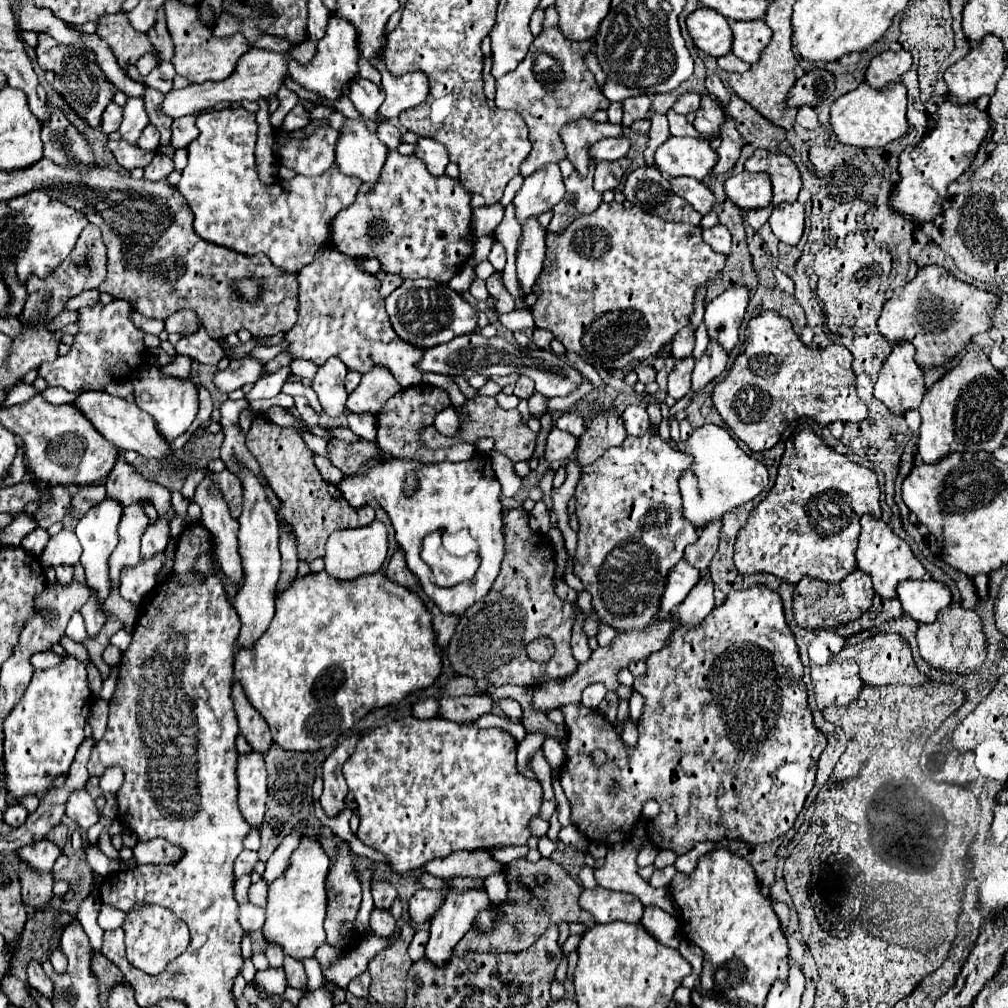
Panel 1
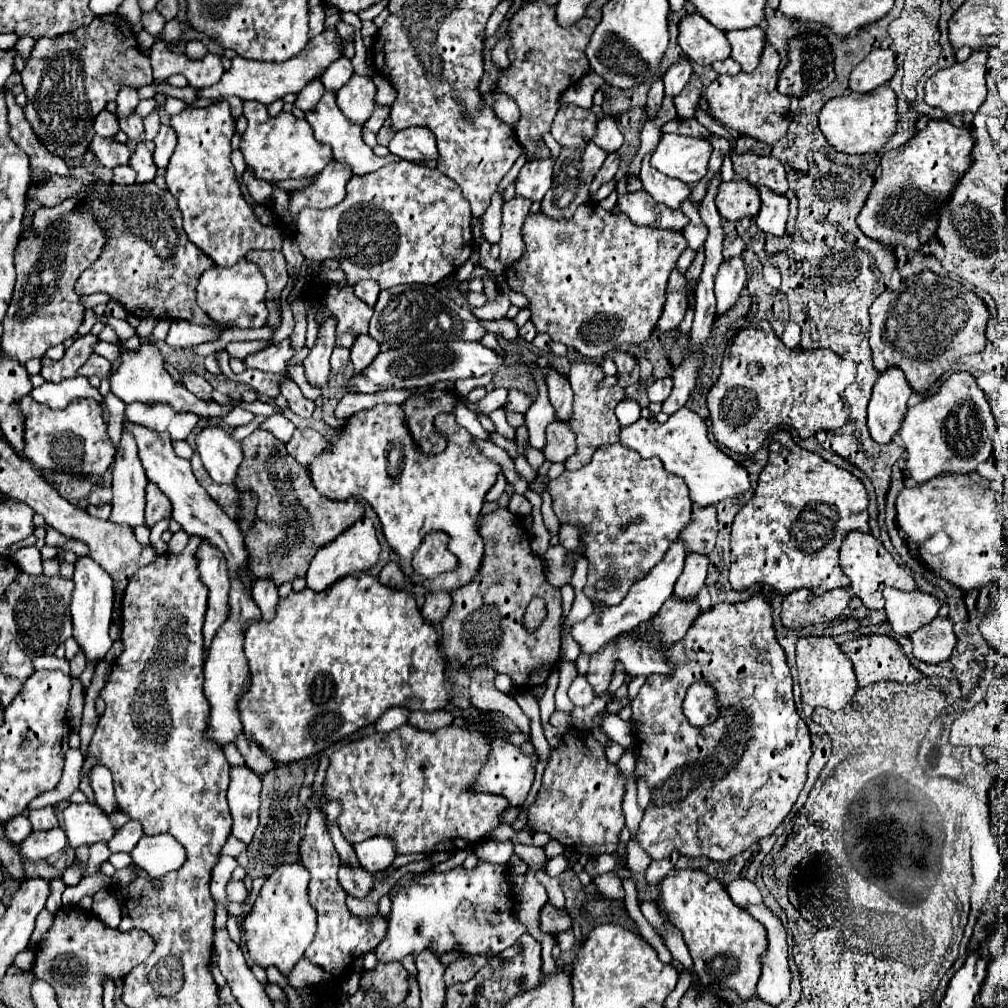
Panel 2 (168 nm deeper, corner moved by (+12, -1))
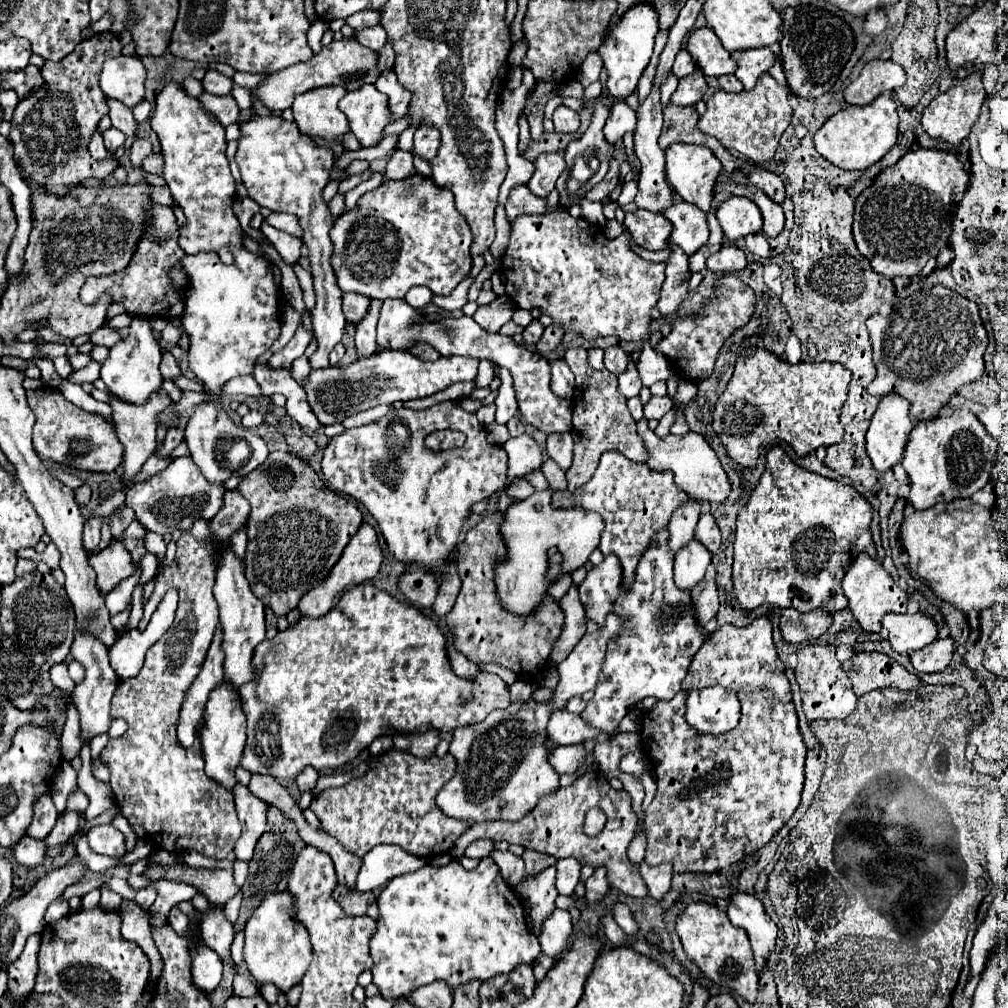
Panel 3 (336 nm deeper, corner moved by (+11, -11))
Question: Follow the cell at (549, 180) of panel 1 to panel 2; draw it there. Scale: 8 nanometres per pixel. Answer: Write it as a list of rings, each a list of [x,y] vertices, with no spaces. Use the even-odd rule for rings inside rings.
[[[554,158],[526,162],[516,178],[516,194],[528,200],[542,200],[552,184]]]

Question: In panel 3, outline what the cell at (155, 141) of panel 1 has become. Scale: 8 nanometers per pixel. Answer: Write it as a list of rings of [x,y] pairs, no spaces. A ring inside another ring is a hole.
[[[109,100],[109,118],[113,122],[113,126],[117,130],[121,130],[129,140],[135,140],[137,138],[137,130],[139,130],[139,124],[137,120],[133,118],[131,110],[121,106],[121,102],[113,102]]]

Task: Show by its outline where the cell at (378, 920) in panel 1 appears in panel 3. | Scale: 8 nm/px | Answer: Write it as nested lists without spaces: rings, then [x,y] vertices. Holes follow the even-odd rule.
[[[337,886],[333,890],[333,898],[349,916],[365,916],[367,908],[377,902],[373,892],[357,892],[357,890],[345,890],[343,886]]]

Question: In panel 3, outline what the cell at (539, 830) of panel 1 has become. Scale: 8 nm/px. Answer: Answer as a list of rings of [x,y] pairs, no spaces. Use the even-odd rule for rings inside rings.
[[[475,840],[475,842],[471,842],[469,846],[467,846],[467,850],[465,850],[465,856],[467,858],[485,858],[485,856],[489,856],[489,852],[493,852],[495,850],[495,842],[491,842],[491,840]]]

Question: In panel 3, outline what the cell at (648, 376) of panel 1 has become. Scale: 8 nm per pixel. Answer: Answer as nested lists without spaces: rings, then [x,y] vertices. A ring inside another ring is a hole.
[[[607,348],[605,350],[605,368],[613,374],[623,374],[627,370],[629,356],[621,348]]]

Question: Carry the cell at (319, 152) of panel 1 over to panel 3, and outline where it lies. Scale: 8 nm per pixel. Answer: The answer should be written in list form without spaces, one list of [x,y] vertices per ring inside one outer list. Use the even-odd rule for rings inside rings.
[[[253,114],[251,120],[241,122],[241,136],[235,162],[241,170],[241,178],[249,198],[253,198],[263,208],[271,208],[275,212],[291,212],[301,218],[303,242],[309,246],[309,262],[317,294],[317,306],[311,312],[313,332],[317,336],[317,352],[309,358],[309,364],[313,370],[323,370],[329,366],[329,352],[335,344],[341,342],[345,332],[345,316],[341,312],[341,290],[337,286],[333,268],[329,266],[329,226],[333,224],[333,218],[321,198],[321,190],[329,182],[329,172],[333,168],[335,154],[331,148],[323,148],[305,134],[301,134],[295,122],[287,122],[281,116]]]

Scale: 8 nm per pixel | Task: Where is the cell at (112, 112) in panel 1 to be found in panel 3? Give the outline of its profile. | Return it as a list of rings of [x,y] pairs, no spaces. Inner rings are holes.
[[[109,128],[109,130],[101,132],[101,134],[103,134],[103,140],[105,140],[107,150],[111,150],[111,152],[115,152],[125,142],[125,134],[121,134],[117,128]]]

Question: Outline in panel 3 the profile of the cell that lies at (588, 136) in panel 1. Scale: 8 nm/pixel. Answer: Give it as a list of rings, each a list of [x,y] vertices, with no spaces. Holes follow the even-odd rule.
[[[559,106],[553,114],[553,124],[557,134],[575,134],[581,126],[579,114],[567,106]]]

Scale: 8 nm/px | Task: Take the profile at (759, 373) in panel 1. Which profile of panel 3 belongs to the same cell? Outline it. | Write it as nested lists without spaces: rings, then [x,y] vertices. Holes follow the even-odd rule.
[[[757,348],[735,364],[733,376],[715,404],[713,430],[739,466],[753,468],[759,454],[775,440],[785,440],[797,456],[807,456],[819,446],[843,440],[839,414],[849,382],[849,370],[837,362],[789,364],[771,350]]]

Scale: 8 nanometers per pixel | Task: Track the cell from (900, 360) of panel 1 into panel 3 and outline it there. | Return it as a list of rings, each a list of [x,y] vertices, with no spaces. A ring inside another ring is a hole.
[[[899,394],[881,398],[867,430],[867,454],[875,470],[885,472],[903,458],[903,448],[911,430],[909,402]]]

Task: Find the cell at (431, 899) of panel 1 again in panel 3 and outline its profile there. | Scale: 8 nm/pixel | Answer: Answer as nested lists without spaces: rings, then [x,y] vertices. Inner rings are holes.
[[[483,858],[475,870],[465,870],[459,862],[447,866],[423,866],[415,872],[393,878],[379,894],[379,920],[377,934],[371,940],[373,982],[379,986],[381,996],[395,1000],[435,980],[445,980],[449,988],[461,986],[473,978],[489,980],[495,974],[509,972],[521,962],[533,962],[541,952],[537,936],[527,928],[525,910],[519,896],[503,880],[493,858]]]

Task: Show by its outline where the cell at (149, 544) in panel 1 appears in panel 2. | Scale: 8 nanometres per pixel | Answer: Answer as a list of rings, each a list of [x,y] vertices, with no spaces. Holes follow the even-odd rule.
[[[148,484],[148,488],[146,488],[146,524],[148,524],[148,528],[152,528],[162,518],[170,518],[172,516],[170,510],[172,508],[170,508],[164,492],[160,492],[160,488],[156,484]]]

